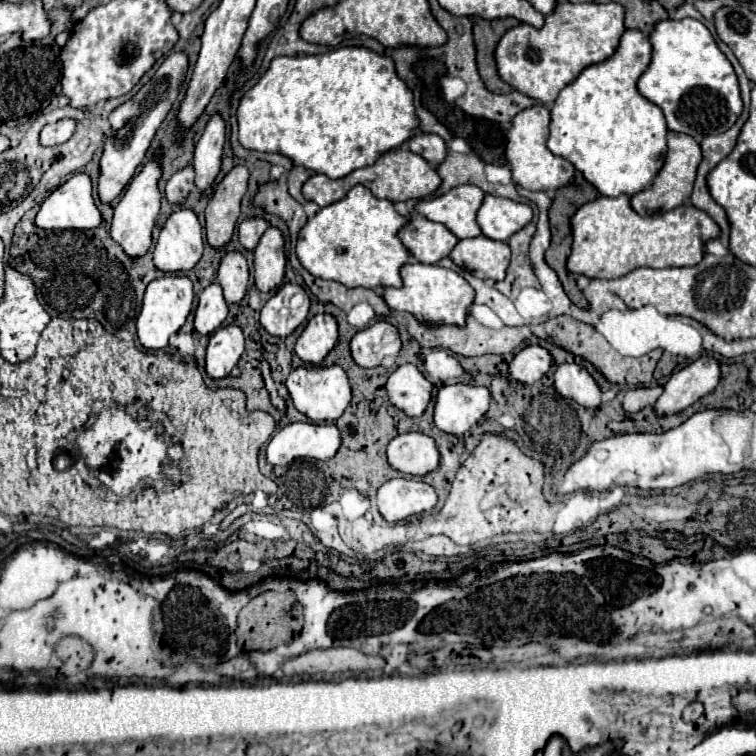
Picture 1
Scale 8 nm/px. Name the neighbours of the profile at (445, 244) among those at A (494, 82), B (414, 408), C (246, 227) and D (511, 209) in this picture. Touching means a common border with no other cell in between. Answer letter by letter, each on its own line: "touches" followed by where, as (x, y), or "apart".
A: apart
B: apart
C: apart
D: apart

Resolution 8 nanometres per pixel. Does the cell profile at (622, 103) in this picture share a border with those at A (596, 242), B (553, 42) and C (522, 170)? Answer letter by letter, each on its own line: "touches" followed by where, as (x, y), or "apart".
A: touches (614, 196)
B: touches (588, 66)
C: touches (549, 148)

